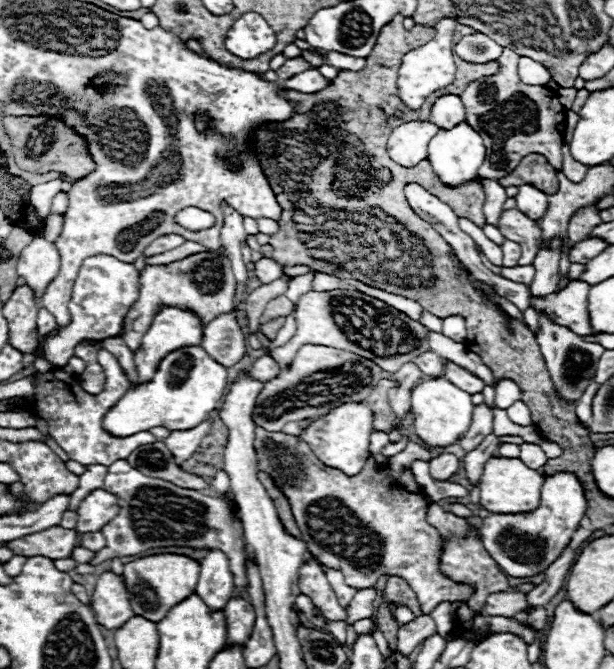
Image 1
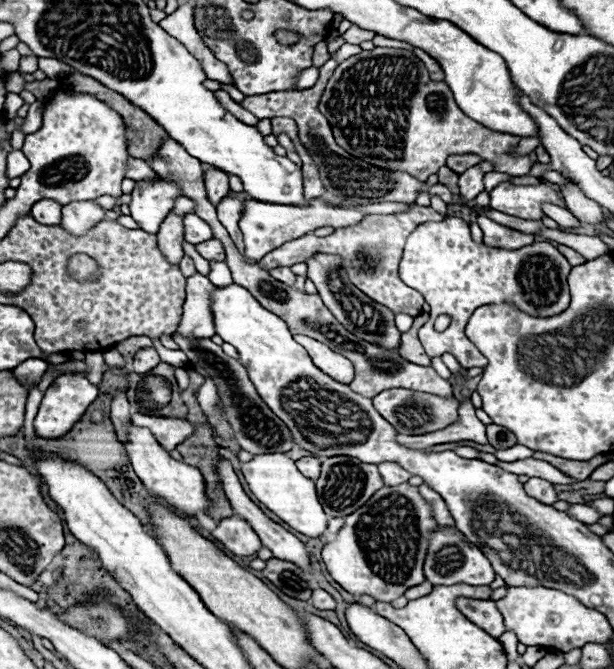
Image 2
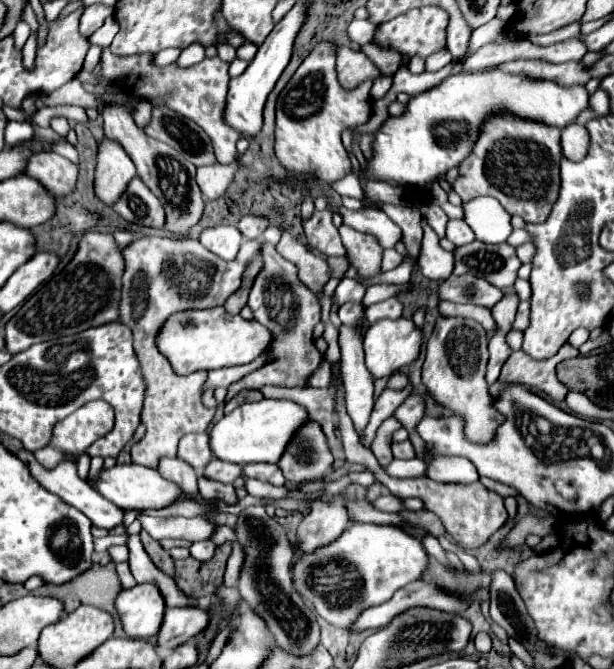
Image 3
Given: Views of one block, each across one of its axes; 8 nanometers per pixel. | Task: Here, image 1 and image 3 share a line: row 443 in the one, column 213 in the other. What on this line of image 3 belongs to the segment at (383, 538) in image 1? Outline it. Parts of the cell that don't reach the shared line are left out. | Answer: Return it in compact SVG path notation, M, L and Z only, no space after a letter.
M142 236L120 250L126 268L122 276L118 322L126 324L134 334L134 350L140 360L142 378L146 382L144 406L140 416L142 424L146 426L146 434L130 450L134 464L158 468L160 458L176 458L180 438L190 432L206 432L214 416L214 408L204 408L200 402L202 384L208 372L200 370L188 376L174 374L172 366L154 344L156 330L172 312L224 304L224 298L240 288L242 274L248 268L248 262L258 258L260 250L260 240L242 240L238 256L232 262L226 262L208 252L198 240L176 240L166 236Z

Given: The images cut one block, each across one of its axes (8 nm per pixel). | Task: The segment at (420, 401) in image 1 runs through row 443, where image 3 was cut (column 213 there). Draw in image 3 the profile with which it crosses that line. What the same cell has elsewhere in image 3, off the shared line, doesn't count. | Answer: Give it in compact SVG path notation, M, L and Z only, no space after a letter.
M268 400L242 404L230 414L224 414L222 420L210 428L210 450L218 460L232 464L252 464L252 462L270 462L276 464L286 450L286 444L294 432L308 420L308 414L302 406L288 400Z

